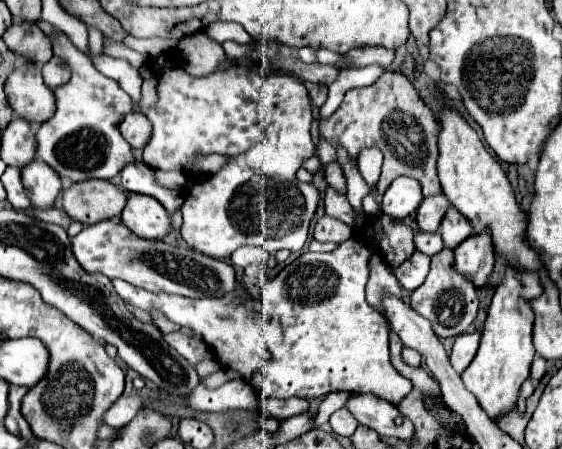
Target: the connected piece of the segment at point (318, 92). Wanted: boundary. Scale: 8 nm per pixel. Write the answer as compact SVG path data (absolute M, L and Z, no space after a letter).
M305 84L305 88L309 90L309 96L311 96L311 102L315 106L323 106L325 100L327 100L327 86L317 86L317 84Z

